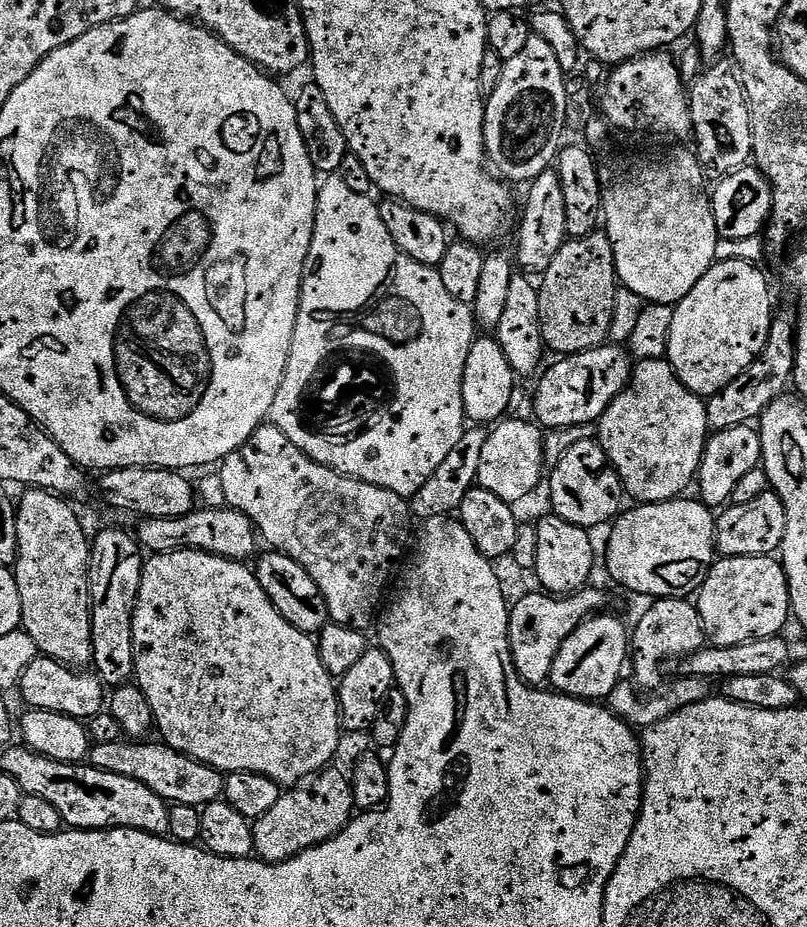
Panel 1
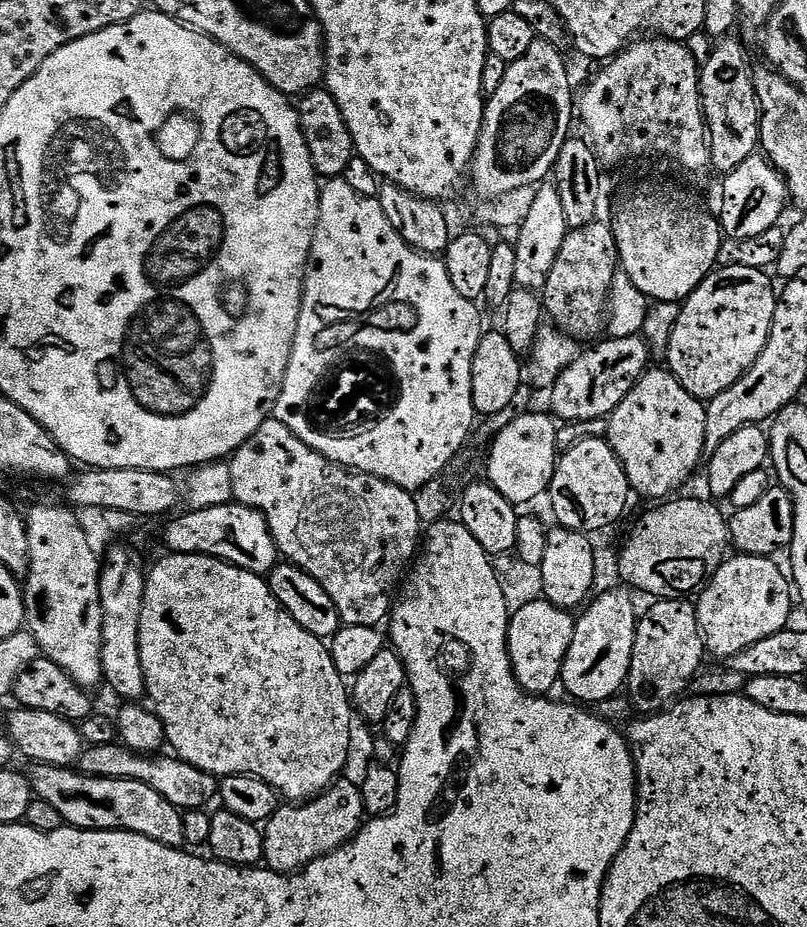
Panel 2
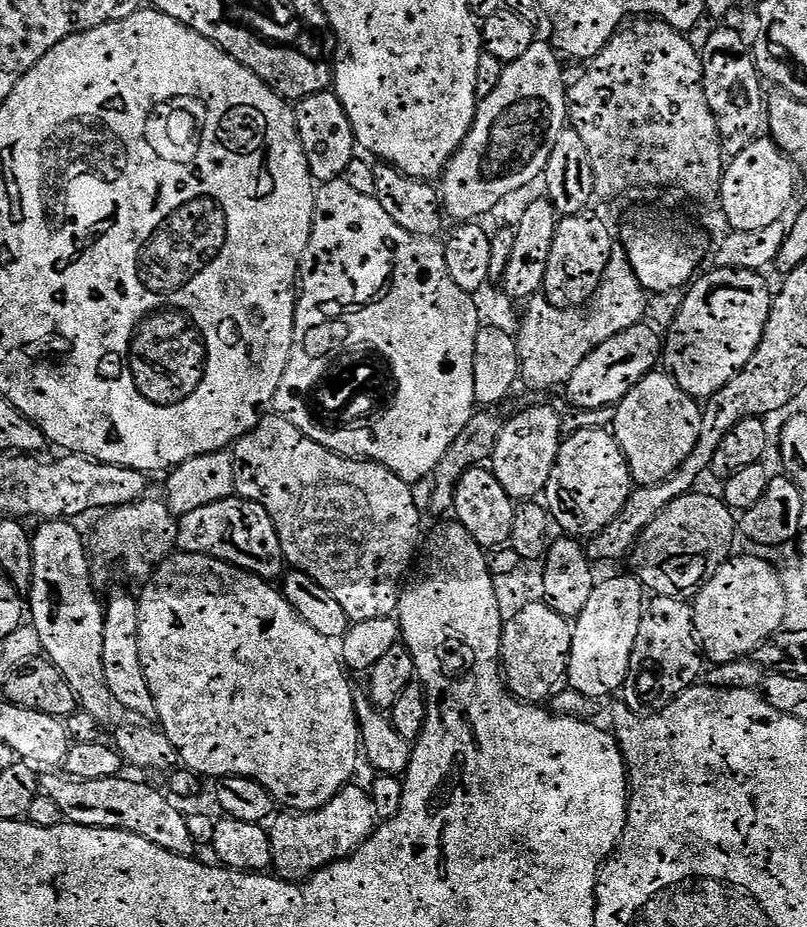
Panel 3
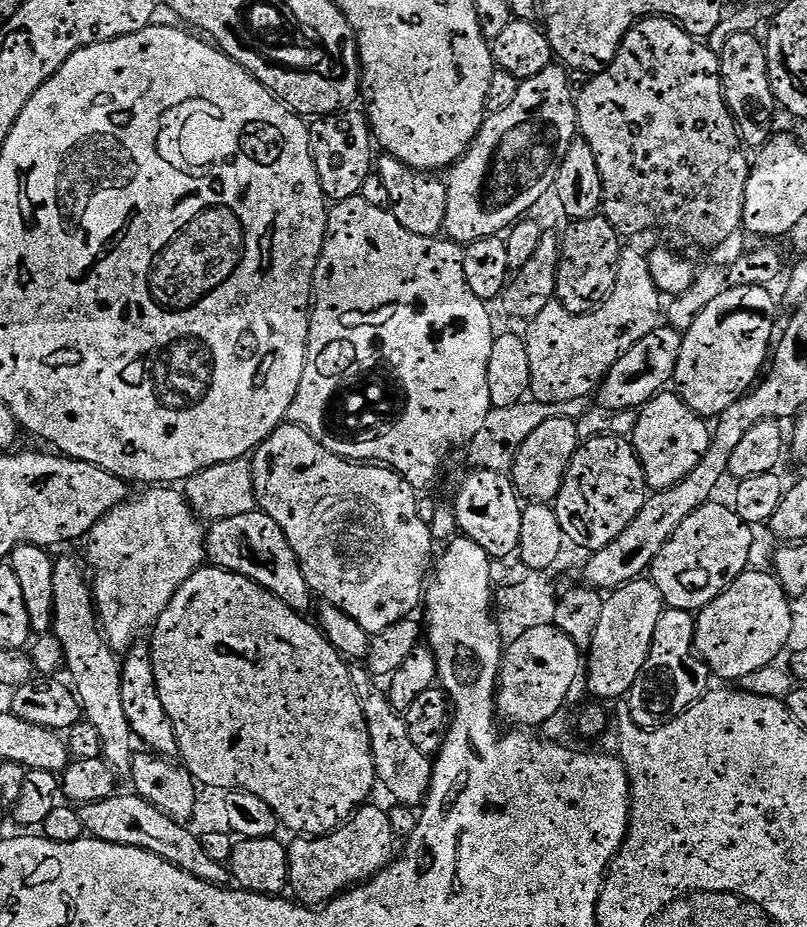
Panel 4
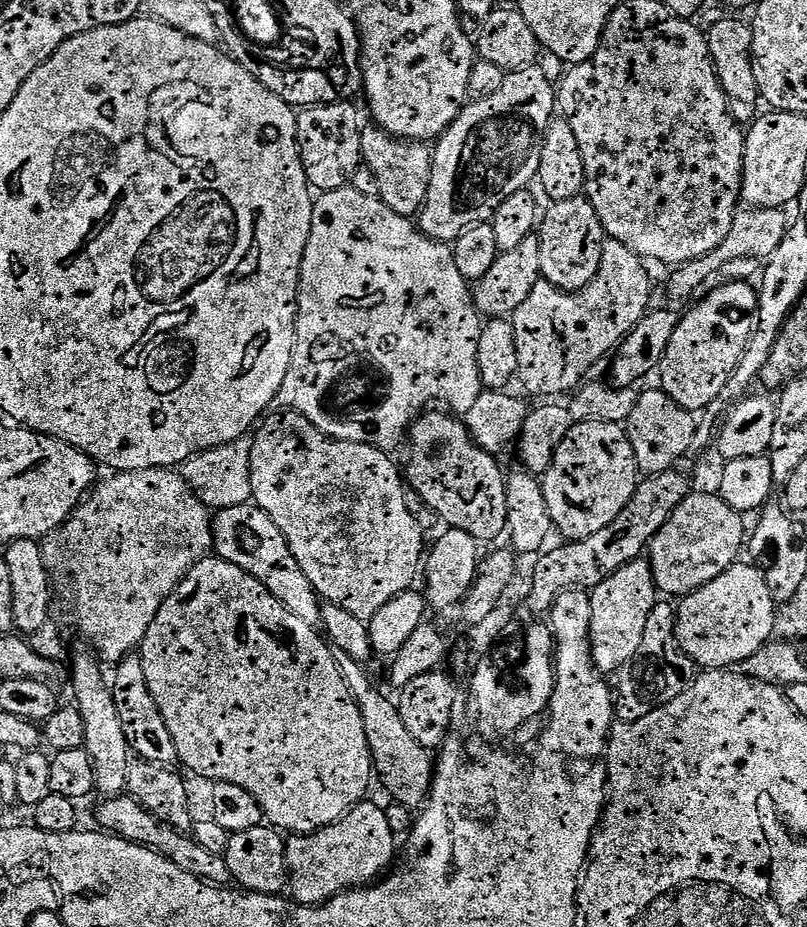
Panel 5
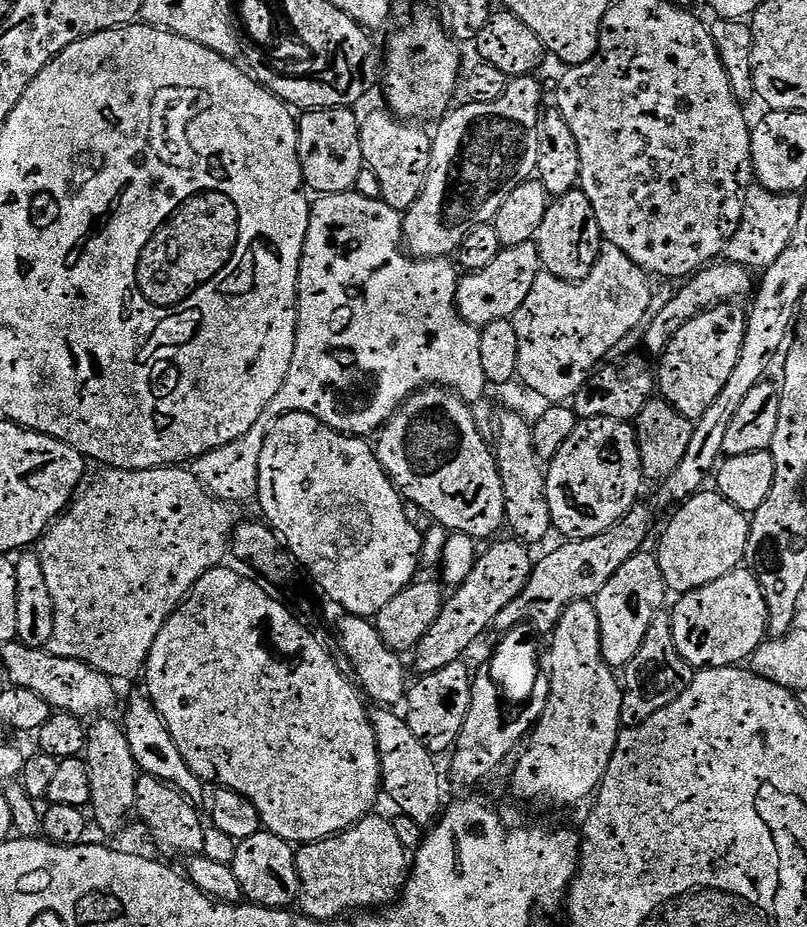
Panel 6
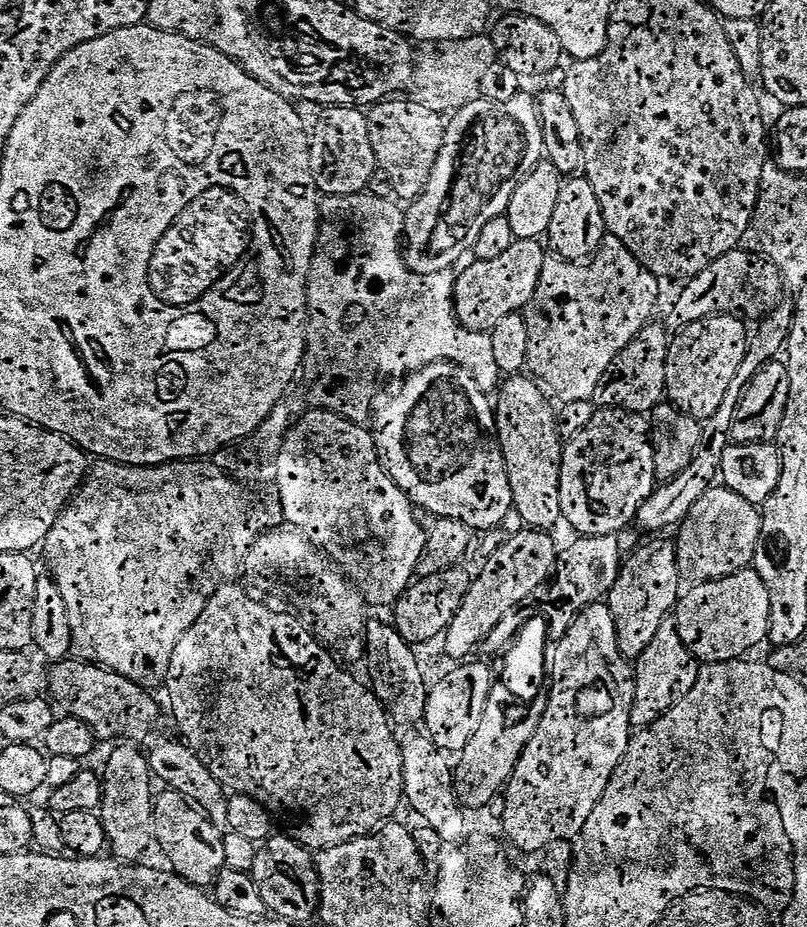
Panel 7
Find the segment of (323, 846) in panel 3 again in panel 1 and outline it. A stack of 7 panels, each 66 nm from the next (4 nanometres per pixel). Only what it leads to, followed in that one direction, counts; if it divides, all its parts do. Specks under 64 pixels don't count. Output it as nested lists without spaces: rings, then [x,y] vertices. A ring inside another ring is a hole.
[[[325,770],[281,791],[278,802],[253,823],[254,852],[268,864],[281,864],[333,838],[353,819],[356,808],[349,777]]]

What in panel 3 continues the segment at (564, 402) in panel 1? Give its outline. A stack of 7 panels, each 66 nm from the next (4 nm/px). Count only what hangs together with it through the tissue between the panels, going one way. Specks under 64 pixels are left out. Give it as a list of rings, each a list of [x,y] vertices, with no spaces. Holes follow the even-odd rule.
[[[648,322],[636,324],[632,329],[628,329],[616,337],[610,338],[608,342],[602,343],[582,361],[578,366],[578,370],[574,370],[574,374],[568,379],[566,385],[568,400],[574,407],[585,408],[588,412],[596,412],[599,408],[609,407],[608,409],[611,409],[613,406],[619,404],[622,398],[626,398],[626,394],[630,394],[630,390],[634,390],[634,386],[638,386],[638,382],[642,382],[642,378],[649,376],[657,365],[659,365],[656,363],[661,363],[661,360],[661,333]]]

